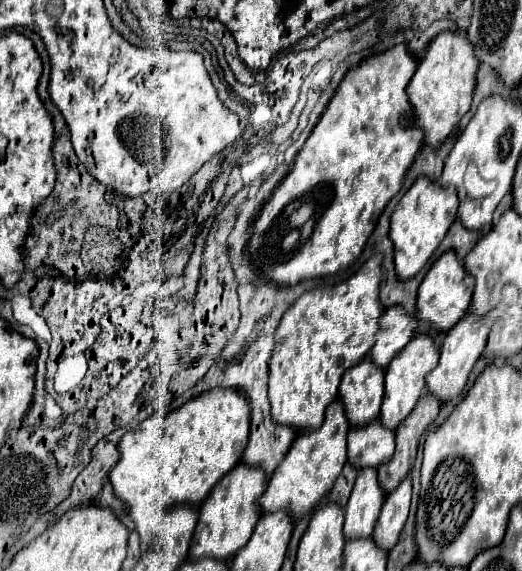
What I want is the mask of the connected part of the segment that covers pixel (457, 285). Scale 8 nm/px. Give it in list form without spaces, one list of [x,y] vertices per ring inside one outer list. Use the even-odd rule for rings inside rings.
[[[446,252],[442,258],[438,258],[432,264],[432,268],[428,270],[428,274],[424,276],[418,288],[418,298],[416,298],[418,320],[430,322],[438,330],[448,332],[466,314],[472,300],[472,290],[474,290],[474,278],[470,276],[470,272],[458,260],[456,252]]]

